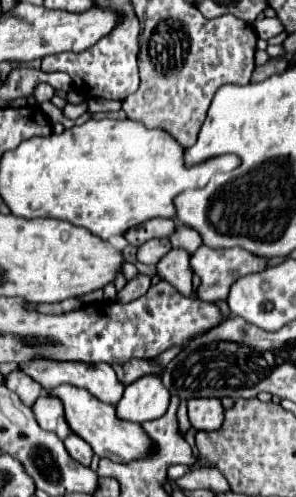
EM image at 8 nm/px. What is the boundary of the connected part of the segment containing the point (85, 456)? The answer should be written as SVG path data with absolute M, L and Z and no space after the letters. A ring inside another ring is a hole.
M71 433L71 435L65 439L65 449L69 451L69 455L71 455L75 461L83 463L85 467L91 465L93 449L91 449L91 447L81 439L81 437L77 437L75 433Z

